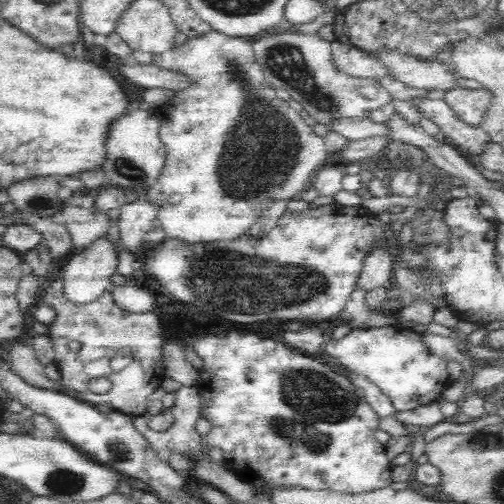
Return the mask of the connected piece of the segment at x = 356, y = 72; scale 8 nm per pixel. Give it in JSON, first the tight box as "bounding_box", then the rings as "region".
{"bounding_box":[330,40,387,79],"region":[[[334,40],[330,44],[330,61],[338,72],[342,72],[352,78],[378,79],[387,75],[378,59],[368,55],[366,51],[358,47],[352,47],[347,42],[342,44]]]}

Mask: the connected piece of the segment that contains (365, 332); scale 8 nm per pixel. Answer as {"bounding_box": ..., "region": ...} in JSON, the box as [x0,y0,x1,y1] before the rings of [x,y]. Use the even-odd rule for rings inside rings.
{"bounding_box":[324,325,450,412],"region":[[[390,325],[352,329],[342,338],[332,338],[328,341],[324,350],[326,350],[326,356],[330,356],[329,361],[334,365],[348,369],[375,384],[390,398],[398,412],[408,412],[418,408],[418,406],[435,402],[450,385],[449,375],[446,371],[448,362],[431,354],[422,342],[420,333],[402,329],[402,327]]]}

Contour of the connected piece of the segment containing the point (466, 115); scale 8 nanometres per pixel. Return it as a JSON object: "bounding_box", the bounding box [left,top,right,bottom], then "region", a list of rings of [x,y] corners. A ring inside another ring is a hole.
{"bounding_box":[445,87,492,127],"region":[[[456,87],[446,93],[445,102],[452,108],[454,115],[467,126],[481,127],[491,104],[492,91],[468,90]]]}

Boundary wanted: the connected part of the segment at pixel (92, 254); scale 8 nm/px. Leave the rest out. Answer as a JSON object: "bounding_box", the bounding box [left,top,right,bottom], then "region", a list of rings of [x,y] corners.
{"bounding_box":[60,235,124,304],"region":[[[106,235],[96,238],[92,244],[75,251],[72,258],[60,268],[63,278],[64,296],[74,304],[94,302],[112,284],[110,278],[116,273],[118,253],[124,249],[121,239],[113,242]]]}

